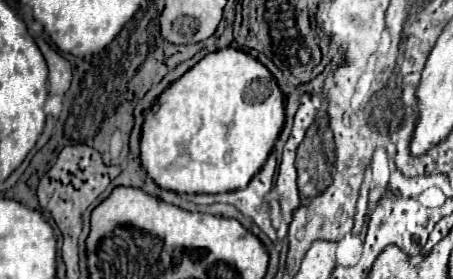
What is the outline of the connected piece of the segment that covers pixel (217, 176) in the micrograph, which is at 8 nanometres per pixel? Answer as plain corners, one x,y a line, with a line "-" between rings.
224,48
218,52
212,52
208,56
204,56
194,68
190,68
182,78
178,78
168,90
164,90
160,94
160,98
156,100
156,104
146,112
144,116
144,126
142,126
142,140
140,140
140,160
142,160
142,168
146,170
146,174
164,190
172,190
178,194
220,194
220,192
228,192
228,190
240,190
240,186
248,186
248,182
252,180
252,174
256,174
256,170
260,170
260,166
264,166
264,158
268,158
268,154
272,152
278,134
282,130
286,122
286,110
284,110
284,94
278,88
276,78
270,74
270,70
266,66
262,66
256,58
248,56
242,50
236,48

